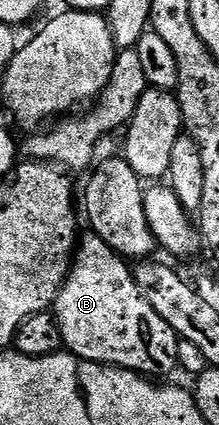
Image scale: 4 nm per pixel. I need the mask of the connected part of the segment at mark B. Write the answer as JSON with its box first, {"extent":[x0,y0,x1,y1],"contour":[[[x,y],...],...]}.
{"extent":[55,233,179,377],"contour":[[[86,233],[80,236],[75,247],[75,258],[72,260],[69,273],[57,292],[55,318],[61,330],[62,344],[72,354],[92,363],[104,363],[111,367],[124,367],[146,377],[161,377],[178,370],[177,349],[179,340],[175,329],[151,309],[151,301],[139,293],[139,285],[133,276],[133,267],[122,256],[117,254],[107,241],[98,235]]]}

